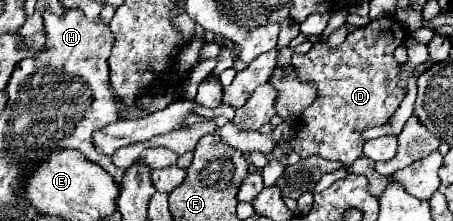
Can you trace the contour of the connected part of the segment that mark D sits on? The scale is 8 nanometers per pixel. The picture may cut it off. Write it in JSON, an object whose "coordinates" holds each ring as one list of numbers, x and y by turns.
{"coordinates":[[383,16,347,34,345,42,337,48,321,40,307,54,293,54,299,78,317,88,315,102,305,108,301,122,295,126,297,132,289,140,301,158,321,156,349,168,357,158,365,156,365,138,361,138,361,132,389,122,407,94,405,88,399,88,401,66,393,56,403,38,405,28,397,20]]}

